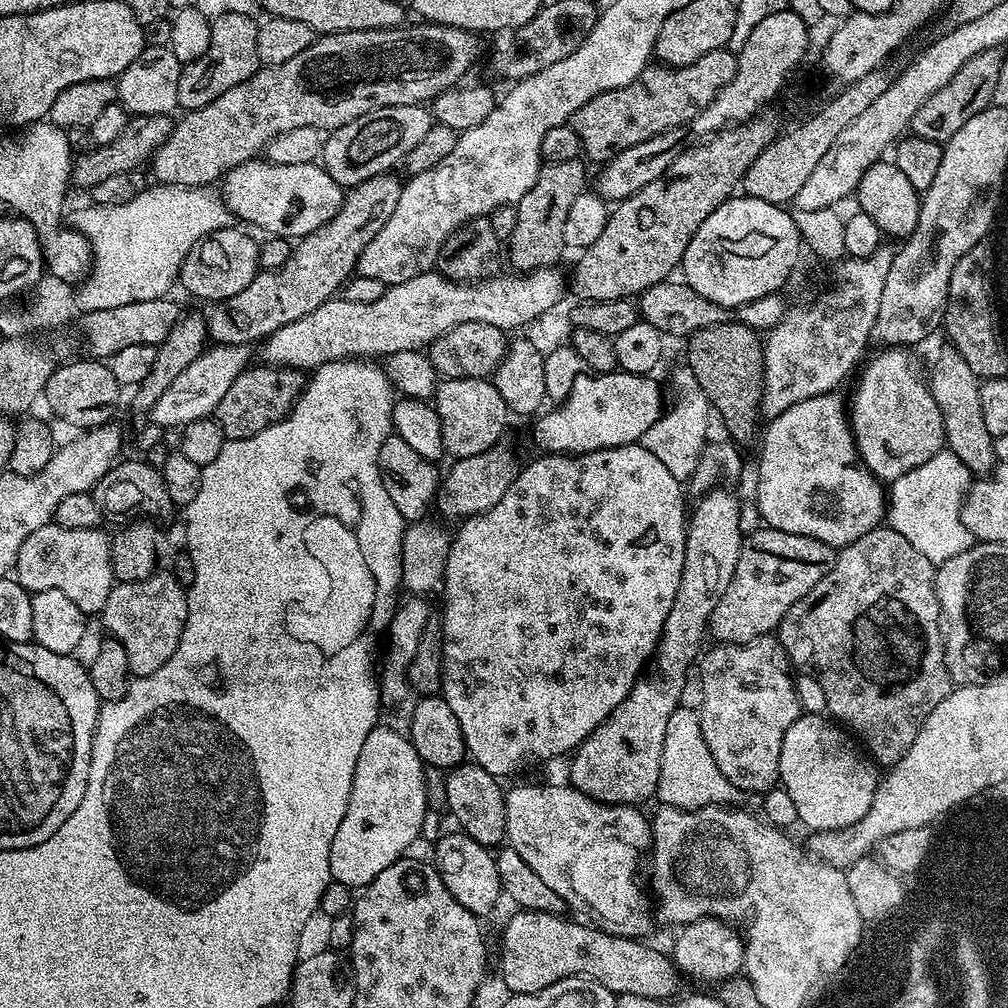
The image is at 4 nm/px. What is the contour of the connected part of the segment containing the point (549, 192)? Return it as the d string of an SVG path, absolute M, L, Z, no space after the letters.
M577 158L571 160L570 162L550 162L549 164L541 163L540 165L540 173L538 174L538 178L534 178L534 186L530 186L530 190L526 190L526 194L521 198L519 204L516 205L516 213L518 214L518 222L514 226L514 234L512 237L506 242L506 260L513 264L515 271L517 273L523 274L525 272L533 272L535 268L550 268L553 267L557 263L556 259L559 258L563 252L566 252L566 247L563 240L563 231L565 229L565 221L566 214L570 211L570 206L573 205L574 200L578 198L579 195L582 195L586 192L586 186L584 183L587 182L588 176L584 173L584 164L585 161L583 159Z

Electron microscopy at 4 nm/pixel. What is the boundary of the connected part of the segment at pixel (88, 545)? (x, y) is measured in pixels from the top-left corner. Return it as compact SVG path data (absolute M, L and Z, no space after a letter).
M55 522L34 530L34 534L30 534L26 542L22 542L22 550L18 550L14 569L16 583L21 584L29 594L42 590L66 594L85 614L103 613L106 598L110 598L114 577L112 575L112 541L107 531L105 533L100 531L99 527L70 530Z

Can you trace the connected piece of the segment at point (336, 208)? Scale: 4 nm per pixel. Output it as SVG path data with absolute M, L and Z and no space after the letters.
M267 158L246 160L222 177L222 195L237 221L253 224L264 234L299 238L318 230L340 212L346 192L319 163L272 164Z

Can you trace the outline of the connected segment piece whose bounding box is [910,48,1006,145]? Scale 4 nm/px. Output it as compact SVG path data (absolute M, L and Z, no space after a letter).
M1000 48L982 50L982 54L974 54L968 62L940 90L935 91L922 103L914 114L910 125L911 135L918 138L930 138L939 144L947 144L974 114L992 104L992 87L996 81L998 70L1002 70L1002 62L1006 59L1005 53Z

